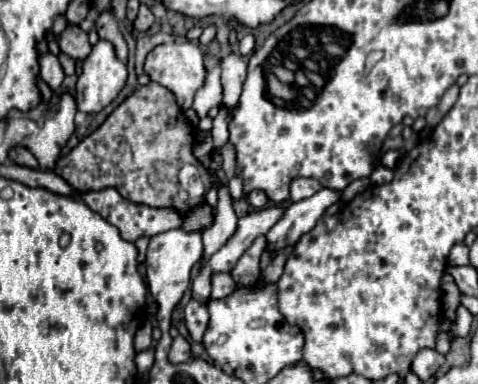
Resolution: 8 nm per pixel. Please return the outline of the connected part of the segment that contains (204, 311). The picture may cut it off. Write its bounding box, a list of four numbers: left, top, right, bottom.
[184,298,208,342]

